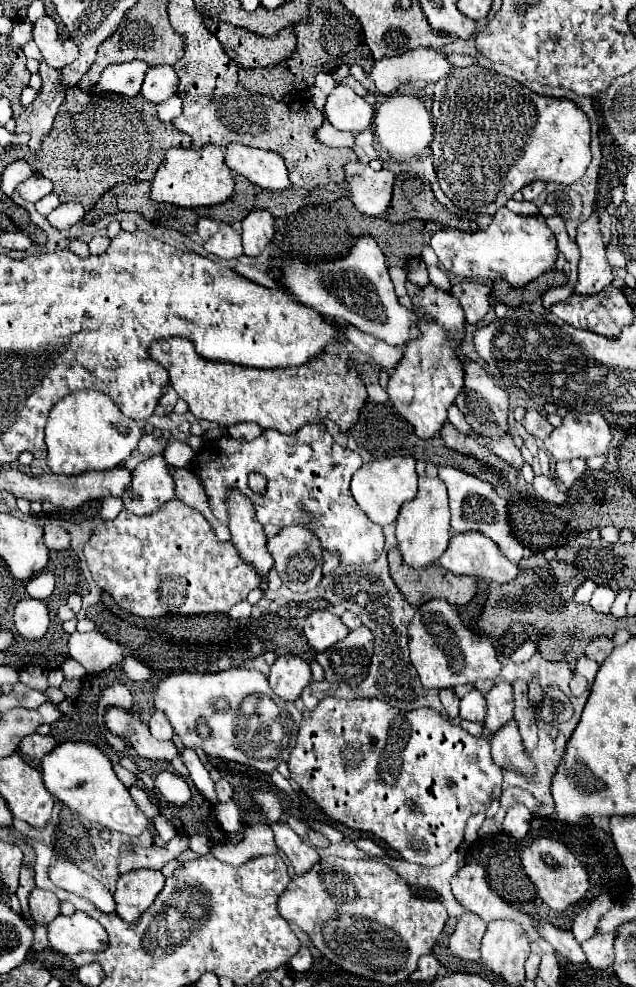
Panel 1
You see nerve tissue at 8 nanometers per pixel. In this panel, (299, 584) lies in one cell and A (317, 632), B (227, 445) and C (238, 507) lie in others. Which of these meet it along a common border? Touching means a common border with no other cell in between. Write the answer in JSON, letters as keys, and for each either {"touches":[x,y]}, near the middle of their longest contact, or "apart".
{"A":"apart","B":{"touches":[307,529]},"C":{"touches":[269,553]}}

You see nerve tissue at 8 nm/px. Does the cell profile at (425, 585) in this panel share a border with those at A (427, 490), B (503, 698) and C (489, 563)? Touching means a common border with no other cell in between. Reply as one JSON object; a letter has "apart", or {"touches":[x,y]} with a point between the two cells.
{"A":{"touches":[412,565]},"B":"apart","C":{"touches":[454,573]}}

